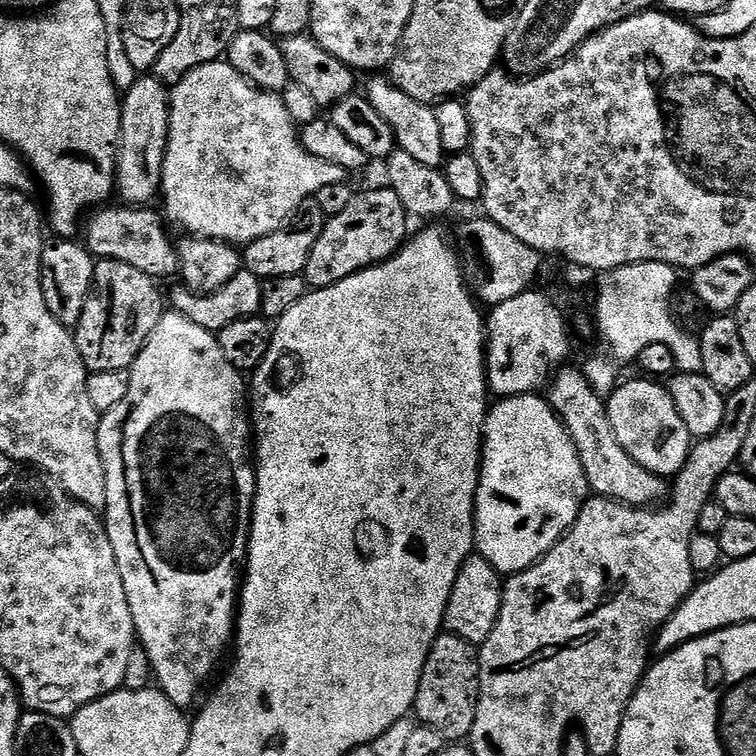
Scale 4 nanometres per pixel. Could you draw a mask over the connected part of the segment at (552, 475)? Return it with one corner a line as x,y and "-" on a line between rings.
543,395
509,396
497,399
489,407
482,429
480,482
476,485
474,548
496,572
509,577
538,563
572,529
589,496
578,450

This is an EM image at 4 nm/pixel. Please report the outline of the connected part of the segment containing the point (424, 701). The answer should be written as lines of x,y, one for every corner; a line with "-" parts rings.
441,634
432,643
424,663
414,716
425,728
433,728
446,742
464,742
471,737
476,721
476,697
480,678
480,653
477,645
451,634

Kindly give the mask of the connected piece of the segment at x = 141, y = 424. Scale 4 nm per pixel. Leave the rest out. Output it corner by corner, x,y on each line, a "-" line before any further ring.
165,311
128,372
127,403
132,404
132,409
124,424
124,445
120,448
124,464
120,460
113,464
111,461
107,469
109,481
124,479
124,484
113,483
109,487
106,527
110,546
114,546
118,570
122,574
122,586
126,586
126,602
130,602
130,614
136,627
135,639
139,647
146,650
160,691
170,698
170,702
174,702
174,706
185,710
191,709
192,703
197,703
196,695
200,687
211,678
216,663
223,658
227,648
229,651
234,640
234,621
238,611
236,563
245,559
248,550
248,529
252,527
252,503
256,497
256,469
250,463
250,412
246,407
245,389
244,392
240,389
240,379
241,373
228,361
226,354
222,354
219,339
213,333
198,326
198,322
190,322
190,318
178,311

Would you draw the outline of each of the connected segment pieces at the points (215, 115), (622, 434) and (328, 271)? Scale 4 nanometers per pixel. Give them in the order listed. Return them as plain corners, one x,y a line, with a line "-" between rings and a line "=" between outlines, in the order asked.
223,59
203,64
192,72
186,73
171,89
170,99
169,140
166,146
164,169
161,172
160,184
162,199
164,198
162,212
169,225
177,224
178,227
185,228
185,233
194,236
219,238
230,245
243,246
249,244
251,240
257,240
274,230
283,228
293,216
297,215
304,201
313,199
318,190
322,190
323,186
345,183
346,171
344,168
334,166
333,163
328,163
322,158
314,158
314,154
310,154
301,146
297,125
292,123
283,99
277,93
266,92
263,88
256,87
241,72
234,70
232,64
225,62
=
652,378
628,380
624,385
613,387
612,395
607,397
606,407
610,426
614,426
614,438
646,470
656,476
675,477
683,467
690,447
690,433
686,422
678,414
674,402
663,383
=
387,186
376,188
373,192
353,195
350,206
342,210
342,214
327,217
322,234
318,234
318,242
310,250
303,270
305,285
309,289
329,288
354,274
375,264
383,264
395,256
409,239
408,211
402,206
398,194

